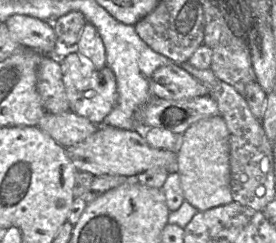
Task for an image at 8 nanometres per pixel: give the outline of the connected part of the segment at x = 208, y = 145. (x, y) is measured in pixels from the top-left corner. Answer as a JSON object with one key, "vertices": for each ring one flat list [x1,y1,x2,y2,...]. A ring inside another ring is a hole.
{"vertices":[[221,115,196,122,181,136,181,146,177,151,177,171,185,201,198,211,233,201,230,188,229,131]]}

